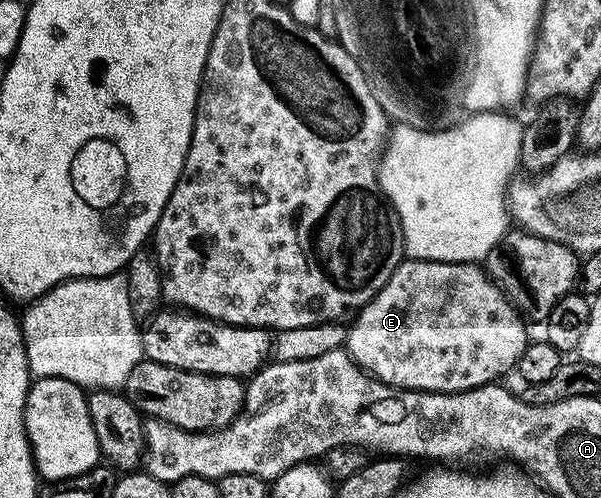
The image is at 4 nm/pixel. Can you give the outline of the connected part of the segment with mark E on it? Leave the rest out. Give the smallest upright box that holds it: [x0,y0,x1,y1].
[346,258,530,393]

